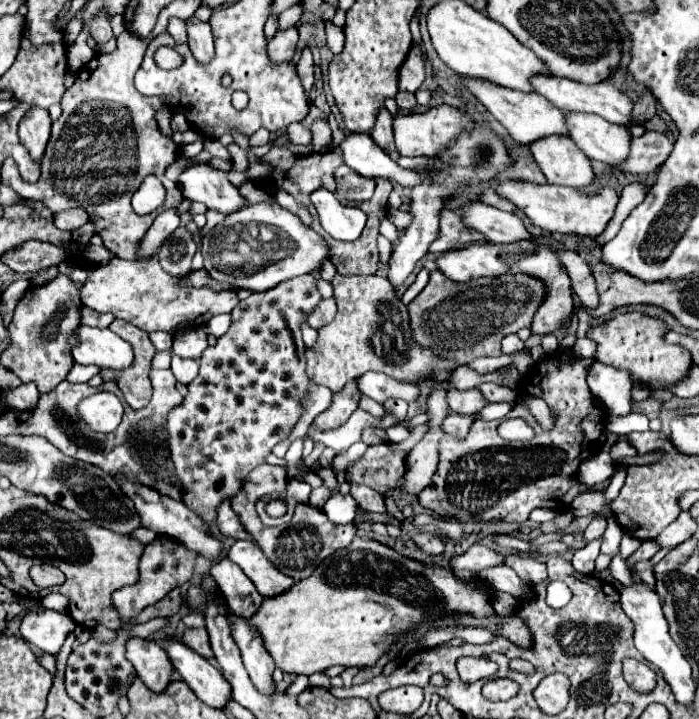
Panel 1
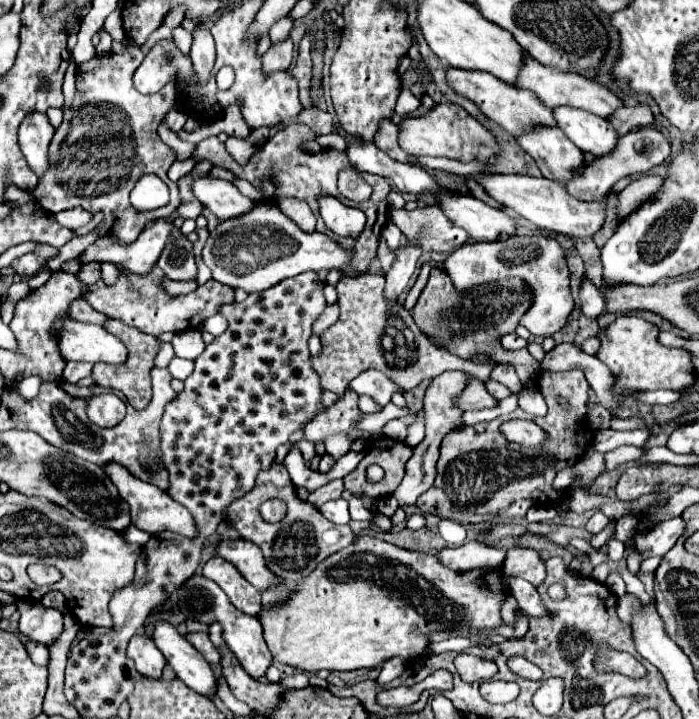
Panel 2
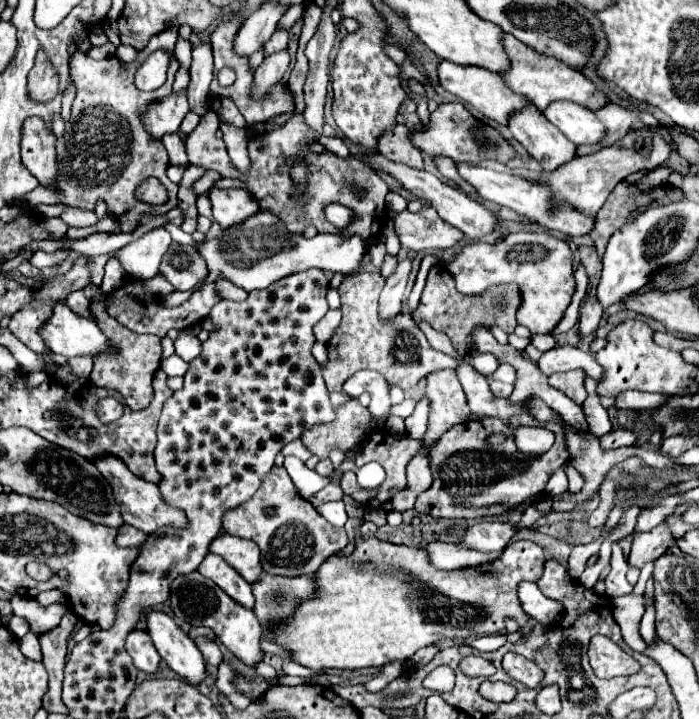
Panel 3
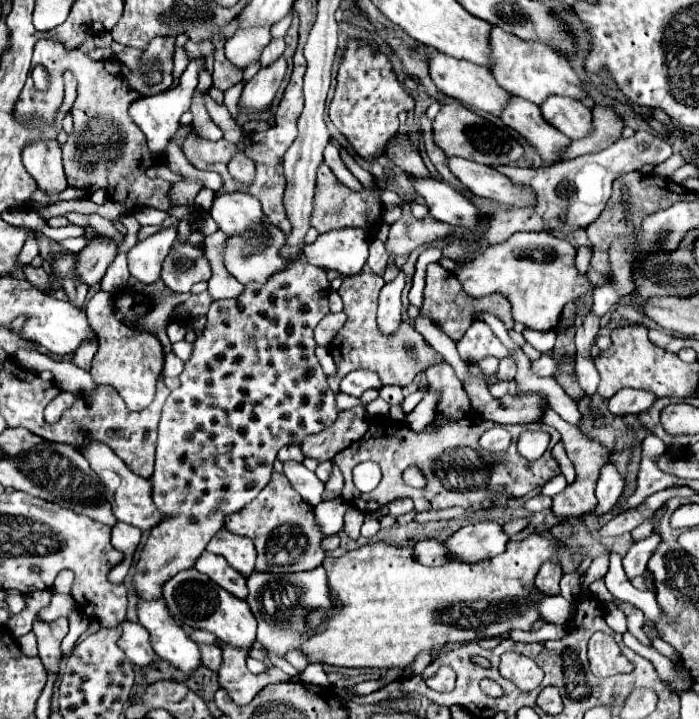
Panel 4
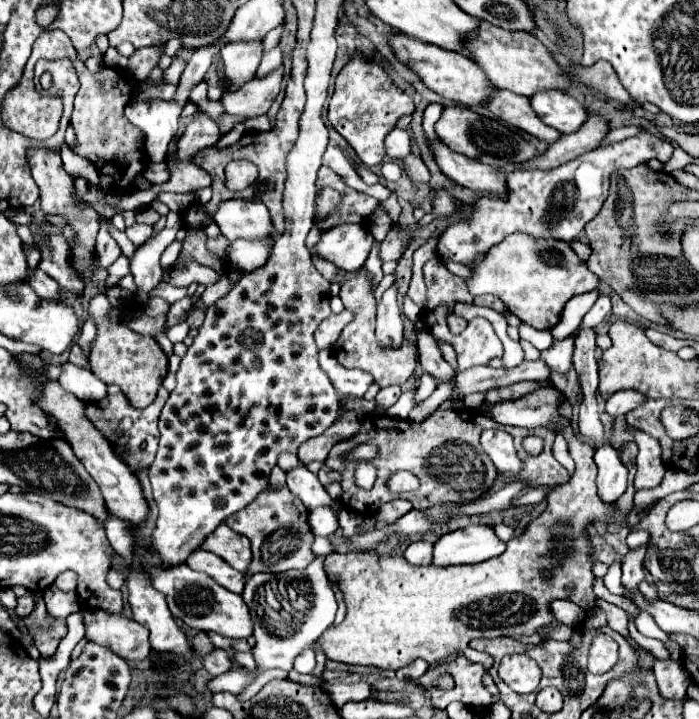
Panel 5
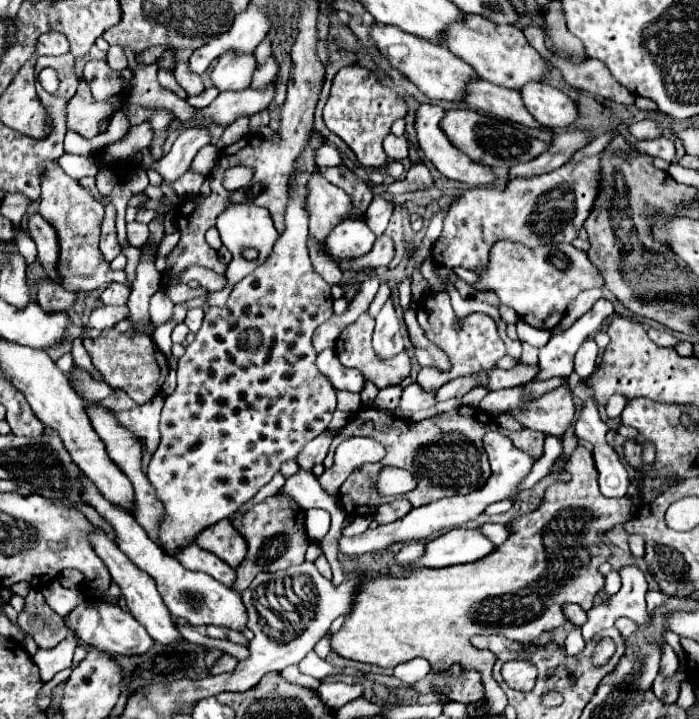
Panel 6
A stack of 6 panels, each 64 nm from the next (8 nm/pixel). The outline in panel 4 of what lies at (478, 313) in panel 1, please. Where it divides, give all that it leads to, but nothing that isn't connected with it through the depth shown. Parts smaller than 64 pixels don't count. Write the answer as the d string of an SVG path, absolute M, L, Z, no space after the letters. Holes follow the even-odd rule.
M438 262L428 264L428 270L426 270L426 288L424 288L424 304L422 304L422 310L420 310L422 316L428 316L452 340L458 340L458 338L462 338L462 334L472 324L472 320L474 320L472 318L472 312L476 312L476 310L486 310L486 312L496 314L506 324L508 330L514 326L512 312L510 312L510 302L504 296L490 294L490 296L482 296L482 298L472 298L472 296L468 296L468 294L462 292L460 282L456 280L456 276L452 272L444 270Z

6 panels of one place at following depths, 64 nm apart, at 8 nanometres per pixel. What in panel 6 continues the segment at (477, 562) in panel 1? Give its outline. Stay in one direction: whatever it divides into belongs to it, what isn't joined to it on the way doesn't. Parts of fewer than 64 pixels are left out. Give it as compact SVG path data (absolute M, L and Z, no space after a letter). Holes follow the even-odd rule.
M408 542L408 544L404 544L404 548L400 550L400 554L396 556L396 562L400 562L400 564L412 562L412 560L416 560L416 556L420 558L422 552L424 552L424 544L420 544L420 542Z

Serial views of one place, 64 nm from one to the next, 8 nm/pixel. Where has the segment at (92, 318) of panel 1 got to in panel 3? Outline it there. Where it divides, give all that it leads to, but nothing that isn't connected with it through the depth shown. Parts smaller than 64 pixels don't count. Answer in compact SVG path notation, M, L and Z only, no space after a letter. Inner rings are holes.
M76 290L76 292L70 292L68 298L66 298L66 304L80 316L86 316L86 318L92 318L90 316L90 300L84 296L84 290Z

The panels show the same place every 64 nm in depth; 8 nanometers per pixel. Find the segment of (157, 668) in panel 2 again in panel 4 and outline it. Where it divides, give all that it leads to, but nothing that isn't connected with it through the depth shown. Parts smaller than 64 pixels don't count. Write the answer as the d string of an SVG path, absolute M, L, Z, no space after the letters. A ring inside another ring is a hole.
M120 622L118 624L122 634L120 634L120 648L122 652L126 652L128 660L132 664L138 664L138 666L146 666L154 660L154 650L150 646L150 640L148 640L148 630L136 622Z

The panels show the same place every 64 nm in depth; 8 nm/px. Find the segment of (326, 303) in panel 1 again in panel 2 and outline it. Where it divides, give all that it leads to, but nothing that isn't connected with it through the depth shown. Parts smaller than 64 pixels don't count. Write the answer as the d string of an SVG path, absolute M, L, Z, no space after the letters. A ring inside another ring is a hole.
M334 304L334 306L326 306L326 310L318 316L318 320L316 320L314 326L312 326L314 334L316 334L316 336L322 336L332 324L336 324L338 316L340 316L340 308L338 308L336 304Z

